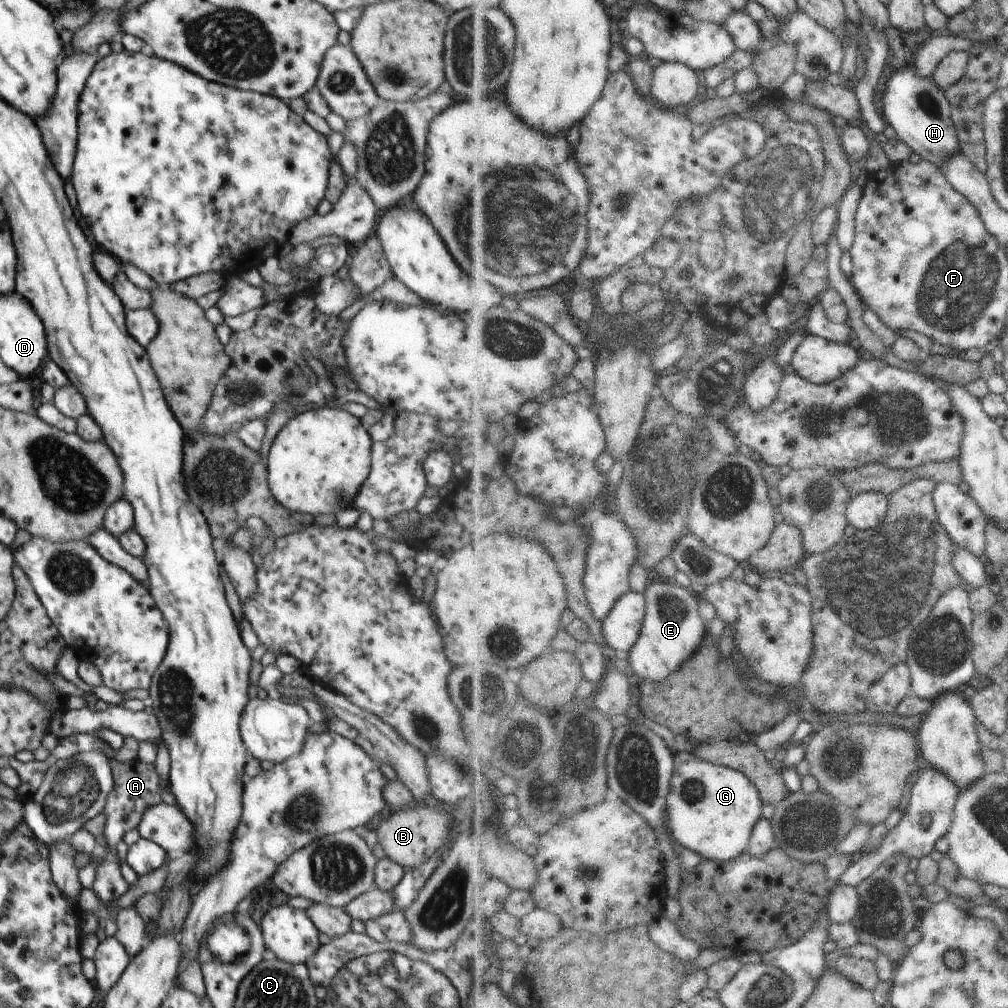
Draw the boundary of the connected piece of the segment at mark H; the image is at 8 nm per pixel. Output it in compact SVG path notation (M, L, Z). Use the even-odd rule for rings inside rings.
M905 66L890 78L884 95L885 118L897 131L899 138L915 150L916 159L922 159L941 167L950 158L960 152L958 131L955 121L951 118L951 103L946 94L936 84L933 77L922 78L916 74L914 67Z

